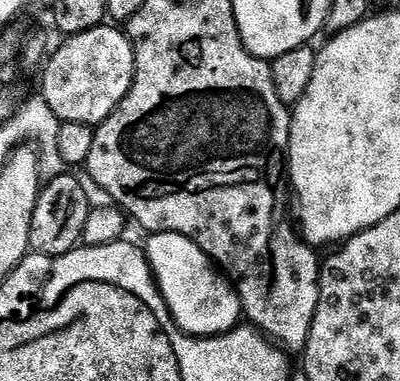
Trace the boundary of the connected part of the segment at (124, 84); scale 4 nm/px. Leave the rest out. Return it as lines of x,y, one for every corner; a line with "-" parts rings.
101,27
73,33
55,49
43,66
42,95
61,122
86,123
98,127
118,107
132,86
136,64
127,32

